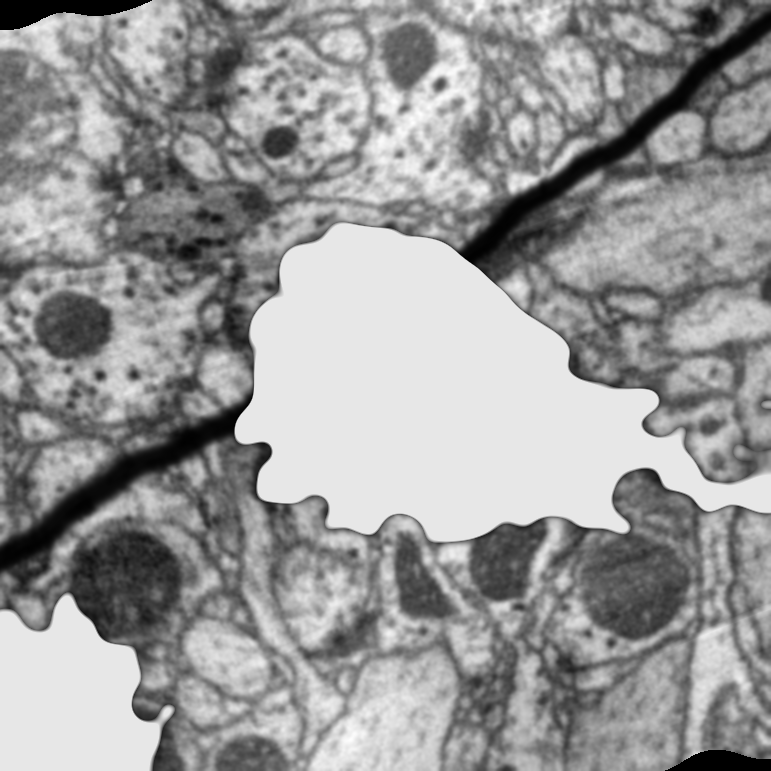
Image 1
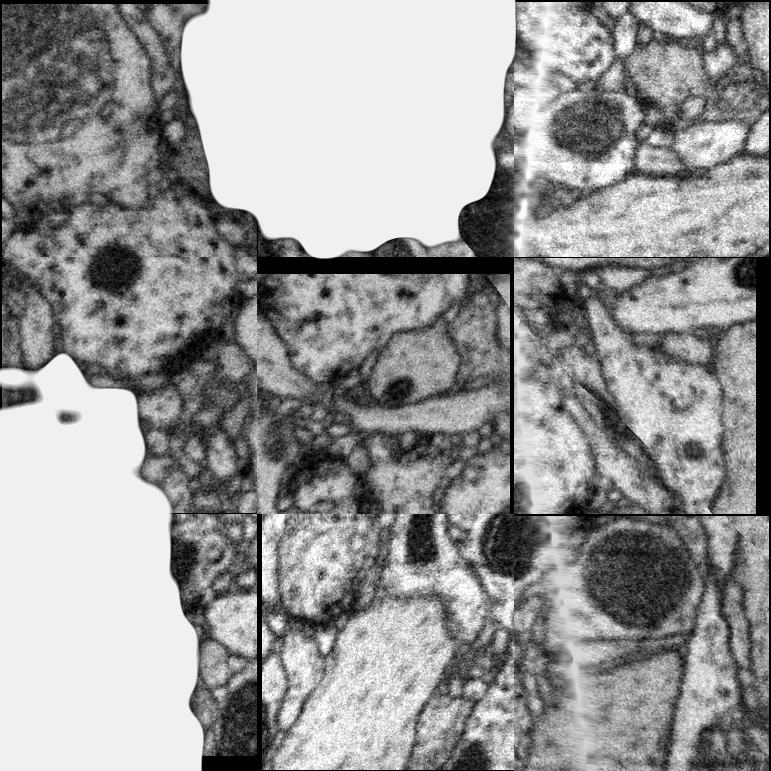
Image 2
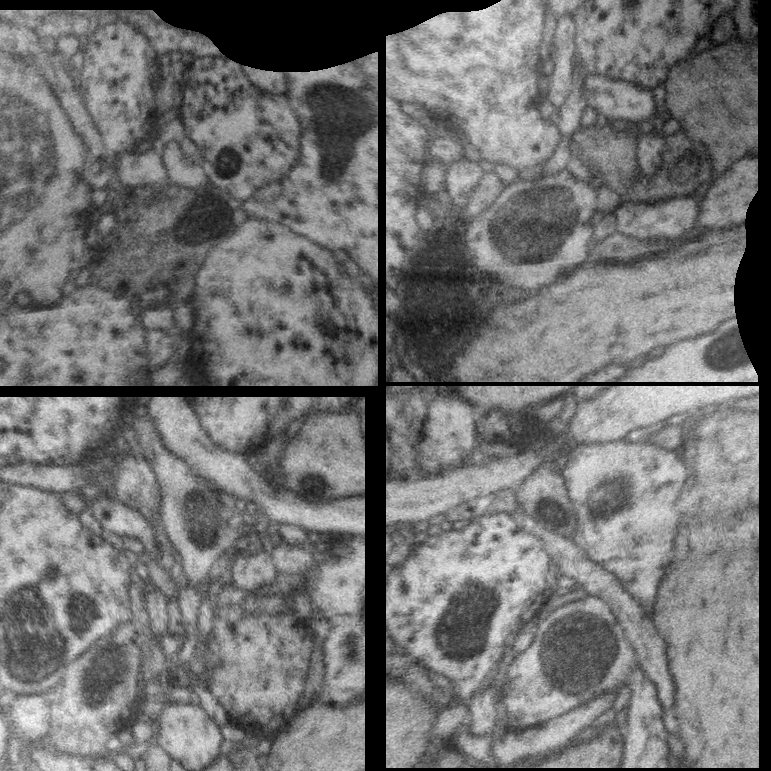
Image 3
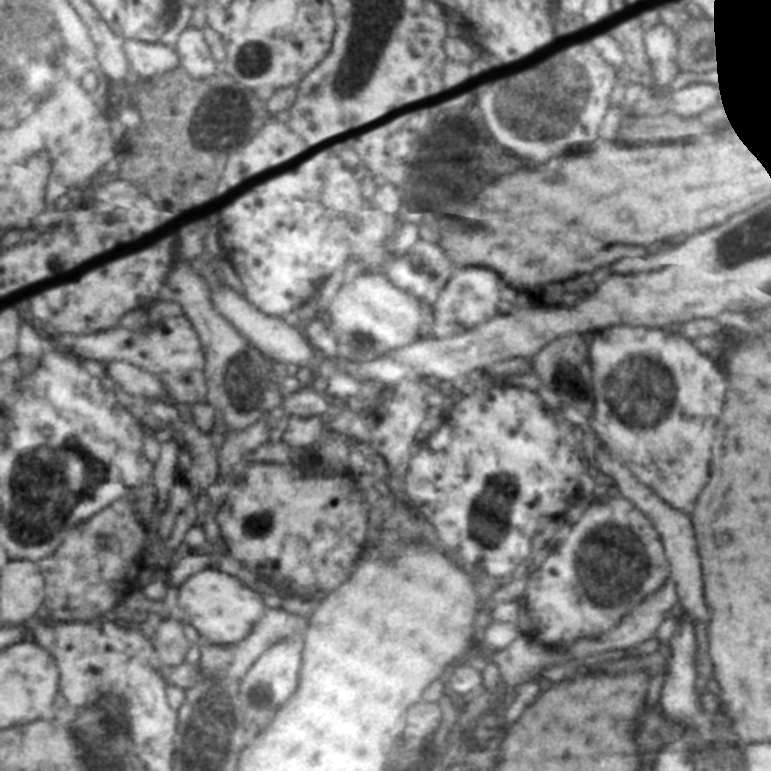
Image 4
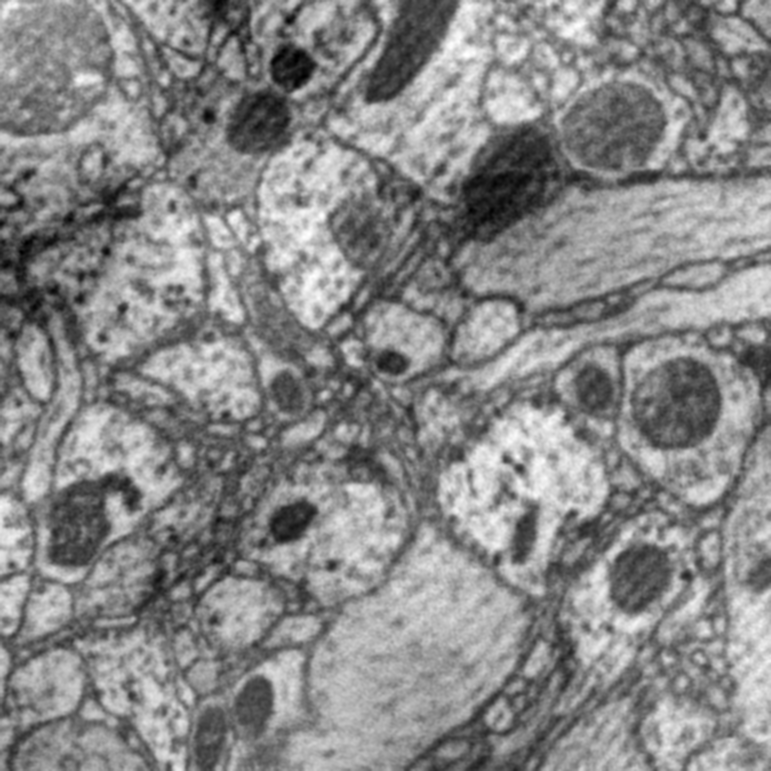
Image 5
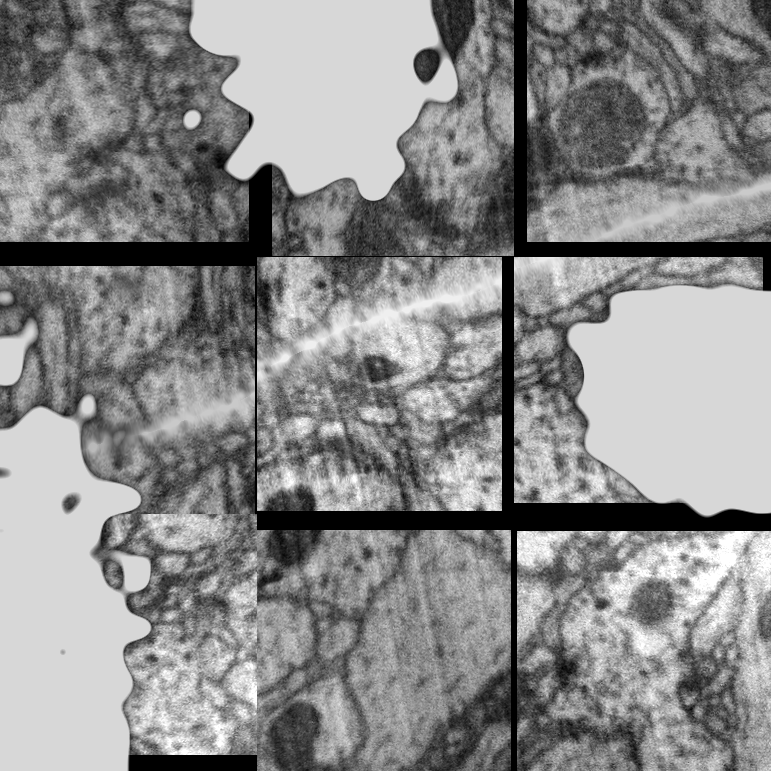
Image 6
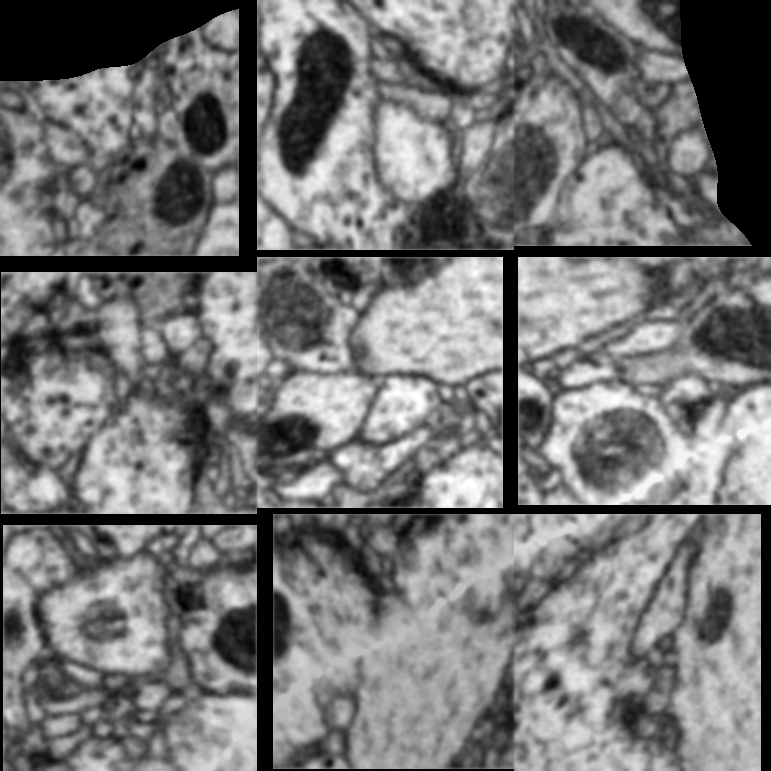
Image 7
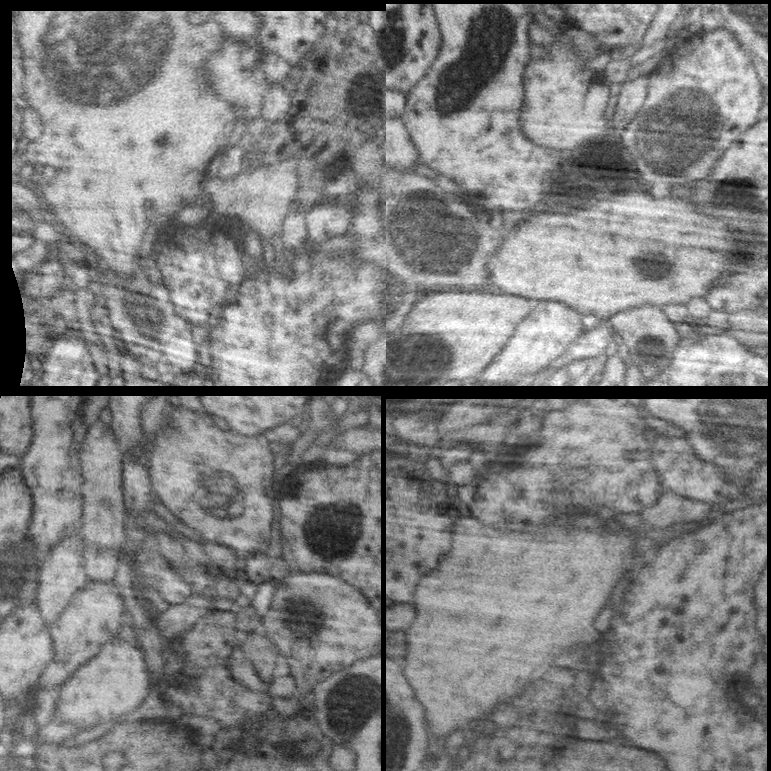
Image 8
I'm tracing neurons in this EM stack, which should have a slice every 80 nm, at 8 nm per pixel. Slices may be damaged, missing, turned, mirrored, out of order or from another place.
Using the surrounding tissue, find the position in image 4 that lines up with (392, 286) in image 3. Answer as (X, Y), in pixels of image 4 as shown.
(394, 174)

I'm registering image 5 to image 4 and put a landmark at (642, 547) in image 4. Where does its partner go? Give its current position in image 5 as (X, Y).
(668, 559)

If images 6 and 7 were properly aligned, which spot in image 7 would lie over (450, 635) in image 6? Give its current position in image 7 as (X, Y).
(420, 715)

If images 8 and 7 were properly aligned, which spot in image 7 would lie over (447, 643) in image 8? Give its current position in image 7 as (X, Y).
(388, 733)

